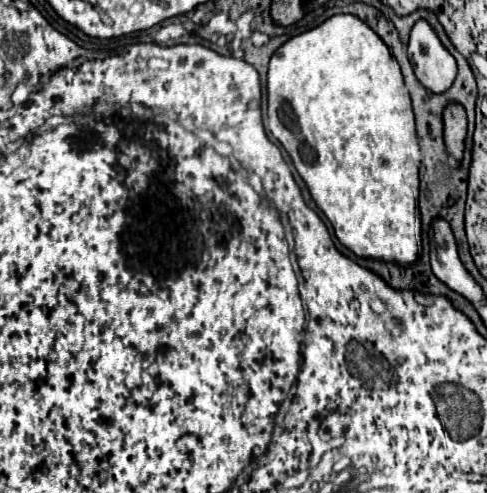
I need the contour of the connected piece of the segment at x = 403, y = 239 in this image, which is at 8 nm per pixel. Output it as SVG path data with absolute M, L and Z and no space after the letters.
M337 14L329 20L325 20L321 26L291 38L273 54L273 58L269 62L267 94L269 94L269 110L267 110L269 130L283 144L283 148L289 152L289 156L291 156L299 176L305 180L317 208L333 224L337 240L359 258L393 262L403 268L413 266L423 252L423 248L421 248L421 212L419 212L419 204L417 204L419 202L419 164L421 164L419 162L419 144L417 144L417 132L415 132L415 118L413 118L413 110L411 110L411 98L409 98L409 92L403 84L399 64L397 64L397 60L393 60L385 42L357 16Z

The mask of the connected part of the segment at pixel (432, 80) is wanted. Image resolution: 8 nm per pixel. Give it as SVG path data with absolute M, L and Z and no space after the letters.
M419 20L411 30L409 60L413 64L417 80L433 94L443 94L453 86L457 76L455 58L443 48L433 28Z

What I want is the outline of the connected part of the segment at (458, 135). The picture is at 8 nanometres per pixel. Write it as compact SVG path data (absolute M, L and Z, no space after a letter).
M461 104L447 106L447 112L443 114L443 122L445 122L447 152L461 166L463 150L465 150L465 138L467 138L467 114L465 114L465 108Z

